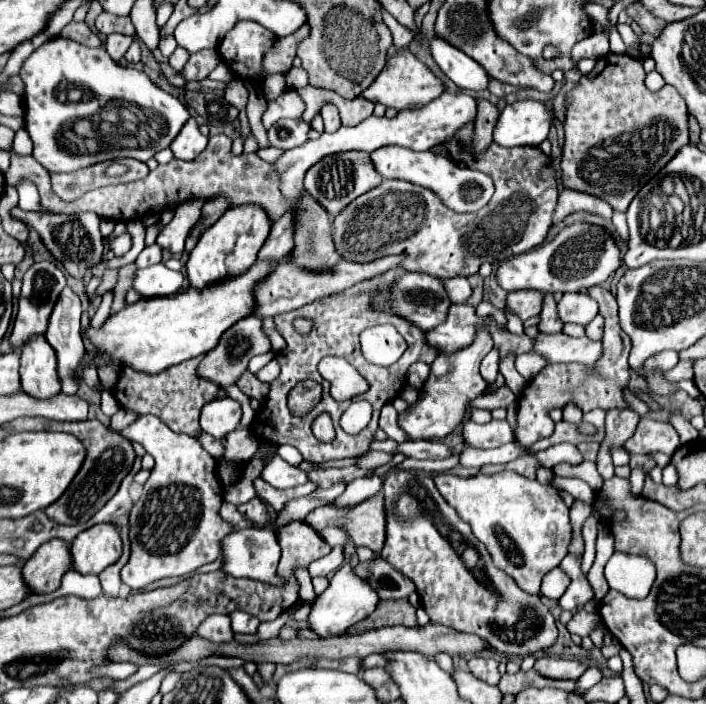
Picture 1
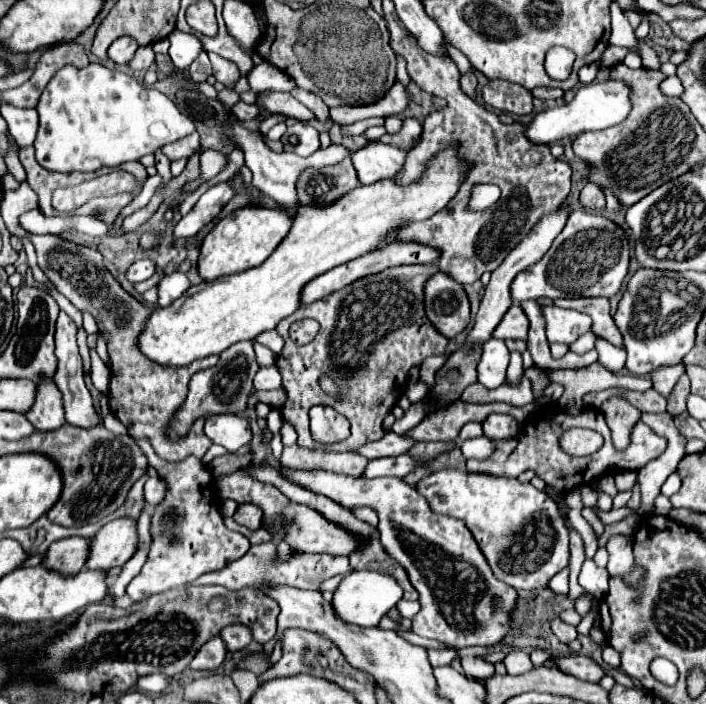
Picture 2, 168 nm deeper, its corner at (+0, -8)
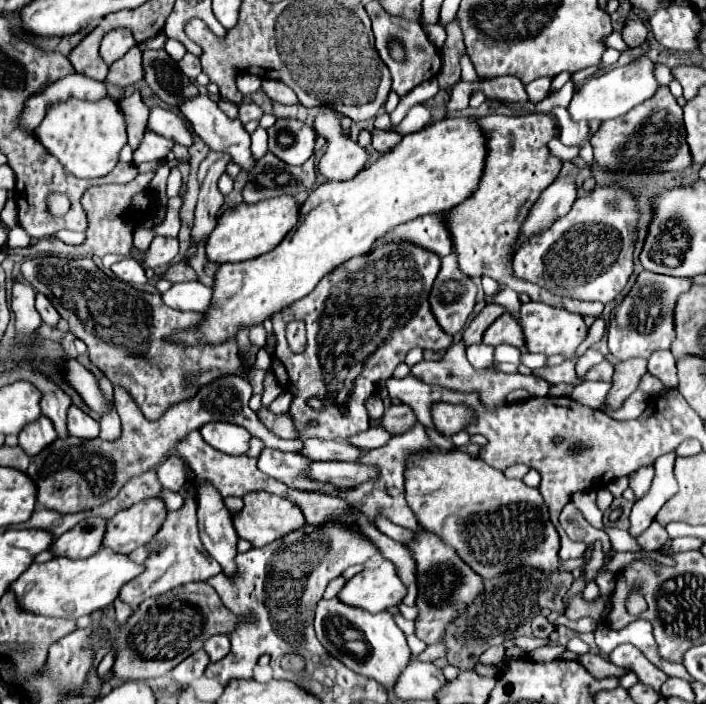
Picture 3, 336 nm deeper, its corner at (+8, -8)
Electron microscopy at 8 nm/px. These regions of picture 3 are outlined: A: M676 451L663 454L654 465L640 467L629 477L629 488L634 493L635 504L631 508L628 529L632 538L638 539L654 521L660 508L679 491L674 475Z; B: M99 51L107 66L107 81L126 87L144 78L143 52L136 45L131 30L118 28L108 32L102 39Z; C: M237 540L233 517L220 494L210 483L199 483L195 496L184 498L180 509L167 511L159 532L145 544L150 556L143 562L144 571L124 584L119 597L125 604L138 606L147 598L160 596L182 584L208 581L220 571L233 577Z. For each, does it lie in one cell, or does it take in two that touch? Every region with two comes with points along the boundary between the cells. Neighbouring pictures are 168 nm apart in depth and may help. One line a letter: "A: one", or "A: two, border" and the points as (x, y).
A: two, border (653, 465), (654, 474), (650, 487), (642, 496), (635, 500)
B: two, border (135, 45), (121, 57), (107, 66)
C: two, border (195, 496), (198, 537), (204, 550), (217, 561), (222, 570)

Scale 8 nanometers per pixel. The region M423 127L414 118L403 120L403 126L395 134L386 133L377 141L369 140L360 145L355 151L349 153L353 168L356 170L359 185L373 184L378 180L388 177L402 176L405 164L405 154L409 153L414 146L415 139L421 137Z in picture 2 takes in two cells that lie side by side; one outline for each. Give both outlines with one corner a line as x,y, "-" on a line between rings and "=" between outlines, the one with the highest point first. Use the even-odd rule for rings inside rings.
414,118
403,120
403,126
400,131
395,134
386,133
380,137
379,141
392,144
401,148
404,154
409,153
414,146
415,139
421,137
423,127
419,121
=
369,140
349,153
359,185
373,184
388,177
402,176
405,154
401,148

